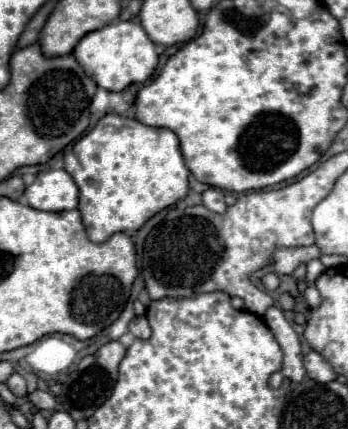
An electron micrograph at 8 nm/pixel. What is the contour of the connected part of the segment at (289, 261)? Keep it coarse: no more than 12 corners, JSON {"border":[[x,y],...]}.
{"border":[[315,245],[275,249],[271,265],[277,275],[291,275],[301,263],[319,259]]}

